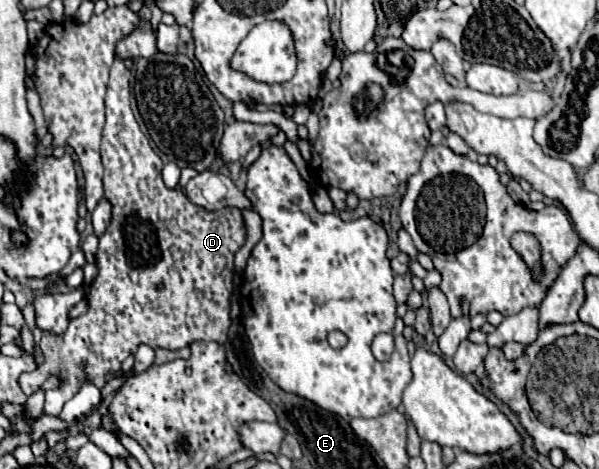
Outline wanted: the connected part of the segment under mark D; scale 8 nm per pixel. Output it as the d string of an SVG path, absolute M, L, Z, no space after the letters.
M117 60L111 66L111 80L107 86L107 122L101 140L101 158L105 166L103 186L105 198L113 206L111 224L99 238L99 250L95 254L97 276L89 288L89 310L71 320L63 334L43 332L39 348L45 362L37 374L21 374L21 388L25 394L39 390L47 374L61 374L65 370L65 386L45 392L45 414L59 416L63 404L71 400L85 382L95 384L99 390L111 376L121 374L121 364L129 354L135 354L139 344L161 346L167 350L179 350L195 340L227 342L229 330L229 298L233 292L233 256L245 242L245 224L241 210L223 208L207 212L195 206L179 188L167 188L161 180L161 158L153 152L149 140L143 136L133 112L131 112L132 75L127 66Z

